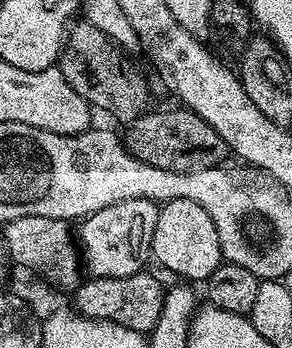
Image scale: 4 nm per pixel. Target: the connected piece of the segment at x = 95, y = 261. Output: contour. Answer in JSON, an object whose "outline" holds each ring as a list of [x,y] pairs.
{"outline":[[[126,198],[84,217],[78,228],[78,244],[82,249],[82,264],[93,277],[126,278],[145,271],[152,255],[154,226],[158,226],[160,204],[146,198]]]}

